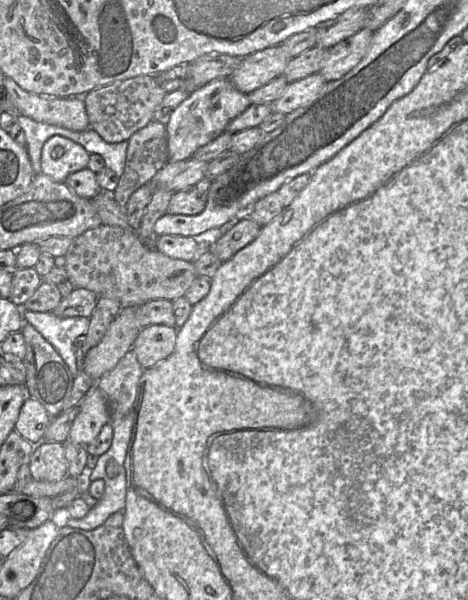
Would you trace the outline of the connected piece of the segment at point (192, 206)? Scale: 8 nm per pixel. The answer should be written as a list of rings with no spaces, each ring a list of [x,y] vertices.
[[[204,178],[194,186],[174,192],[166,214],[197,215],[207,202],[208,191],[212,180]]]

